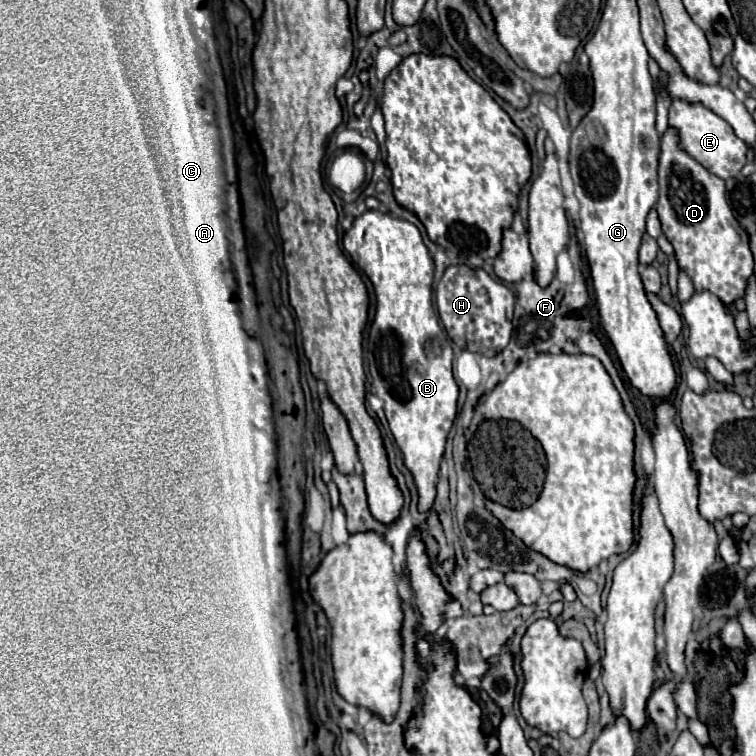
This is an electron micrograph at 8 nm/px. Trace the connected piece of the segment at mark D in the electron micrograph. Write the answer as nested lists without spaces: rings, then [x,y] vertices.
[[[668,127],[660,141],[660,167],[658,167],[660,199],[656,205],[662,233],[674,247],[678,267],[690,277],[694,291],[710,291],[730,311],[738,315],[736,303],[746,297],[748,279],[752,277],[752,251],[748,233],[732,215],[725,182],[704,169],[694,157],[680,147],[676,127]]]

